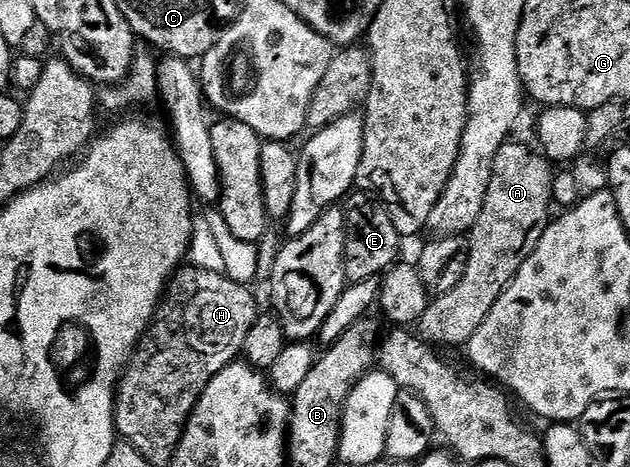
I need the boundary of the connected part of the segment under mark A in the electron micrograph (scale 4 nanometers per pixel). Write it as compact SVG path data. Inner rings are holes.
M508 142L497 150L497 158L493 162L493 174L489 178L489 190L485 194L485 206L481 206L481 215L477 217L477 222L471 228L466 237L467 242L467 265L465 274L461 274L461 282L449 290L449 294L441 294L434 297L430 306L425 310L425 314L420 318L417 325L418 335L422 336L428 344L440 346L448 344L449 347L466 346L477 334L481 322L489 318L489 310L497 306L497 298L505 294L505 290L513 282L517 270L533 254L537 242L541 242L541 234L545 234L548 224L553 219L553 201L551 199L552 173L535 172L535 160L531 157L531 152L523 144Z

